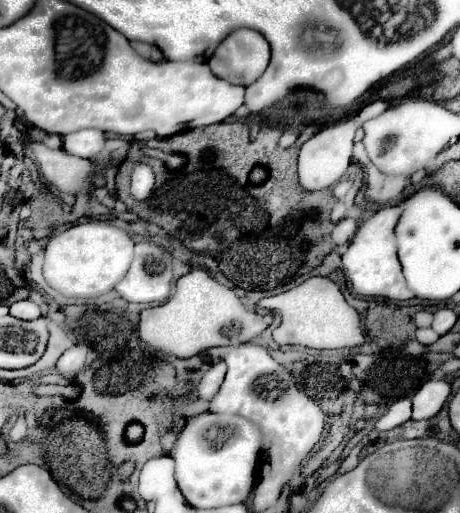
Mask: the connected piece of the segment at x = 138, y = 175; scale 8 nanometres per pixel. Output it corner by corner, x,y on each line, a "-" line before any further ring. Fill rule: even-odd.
149,164
133,166
133,170
131,170
131,194
133,194
133,198
137,198
137,200
149,198
151,190
153,190
153,182
155,182
155,176
153,176
153,170

